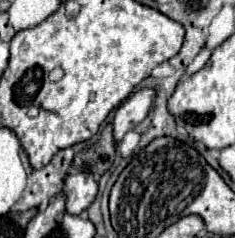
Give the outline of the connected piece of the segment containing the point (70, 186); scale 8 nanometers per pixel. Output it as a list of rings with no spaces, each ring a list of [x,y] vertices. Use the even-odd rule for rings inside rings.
[[[76,173],[64,179],[62,193],[66,197],[66,211],[70,215],[80,215],[88,209],[98,193],[98,183],[90,173]]]

